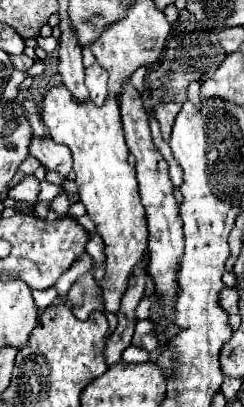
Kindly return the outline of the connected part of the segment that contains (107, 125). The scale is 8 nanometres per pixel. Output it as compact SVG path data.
M64 83L50 87L42 95L42 121L56 143L70 147L74 157L74 173L78 183L80 201L86 207L86 215L96 223L96 231L104 241L106 275L102 281L104 307L116 313L120 307L122 291L126 291L126 279L138 259L148 253L148 229L144 207L140 203L138 183L134 167L128 165L128 147L124 141L118 99L110 93L102 107L88 101L76 101Z

